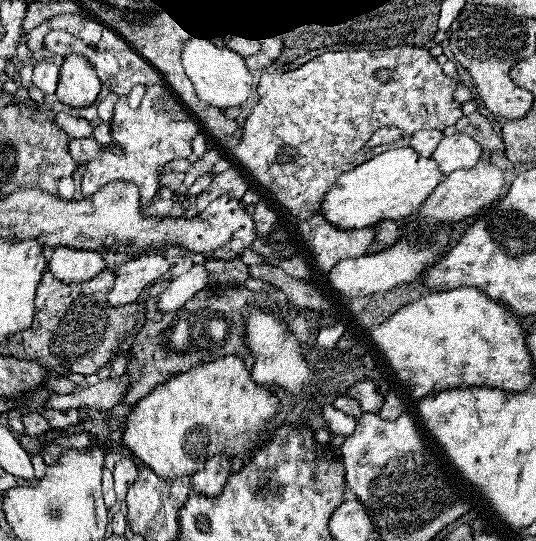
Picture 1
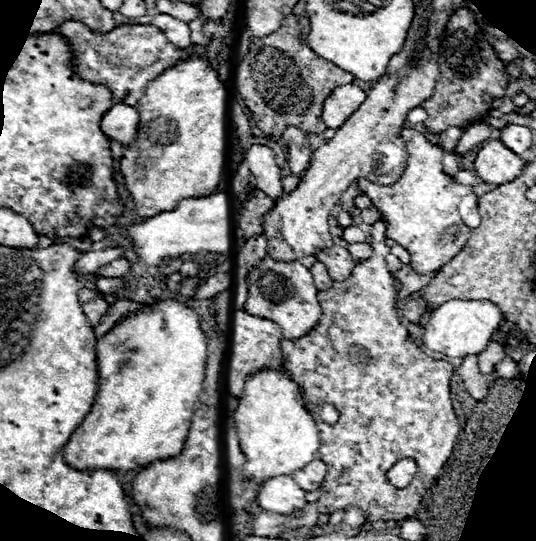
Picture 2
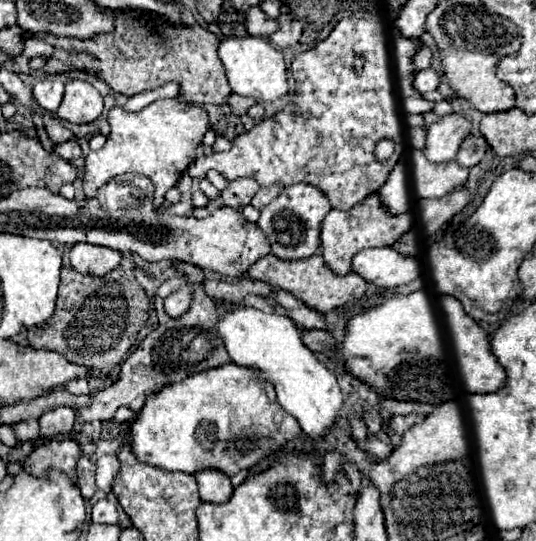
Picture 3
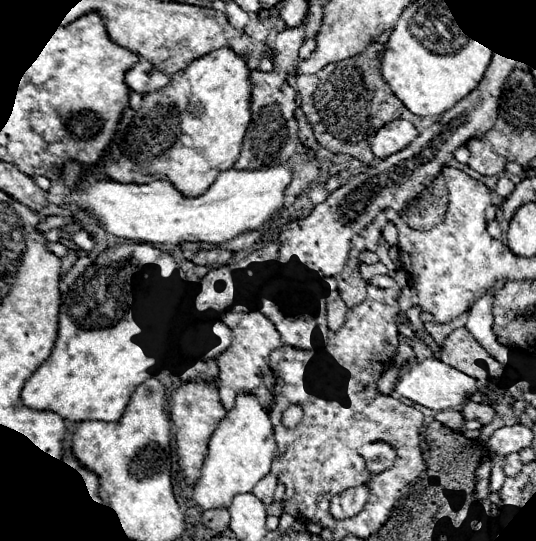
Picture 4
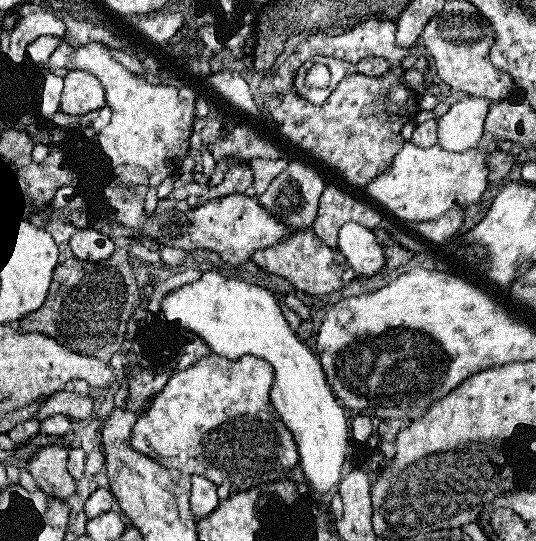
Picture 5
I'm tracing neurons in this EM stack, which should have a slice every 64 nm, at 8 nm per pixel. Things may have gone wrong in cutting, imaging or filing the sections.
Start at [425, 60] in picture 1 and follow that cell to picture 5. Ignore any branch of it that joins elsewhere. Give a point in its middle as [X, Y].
[357, 128]

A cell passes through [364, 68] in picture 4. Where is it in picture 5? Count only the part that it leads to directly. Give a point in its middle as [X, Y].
[89, 305]

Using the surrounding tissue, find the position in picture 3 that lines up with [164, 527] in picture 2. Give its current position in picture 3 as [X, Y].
[529, 276]

